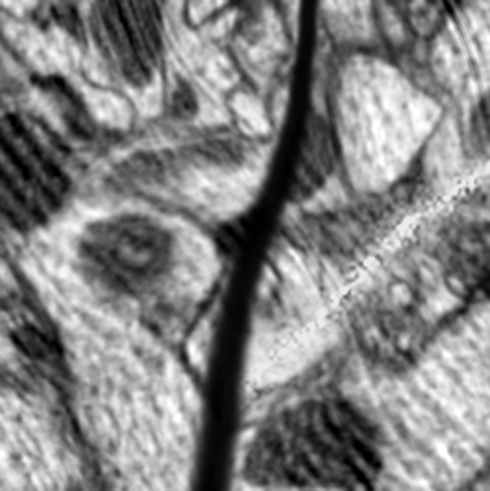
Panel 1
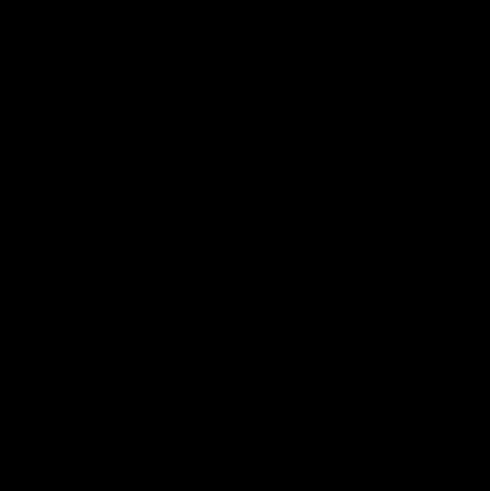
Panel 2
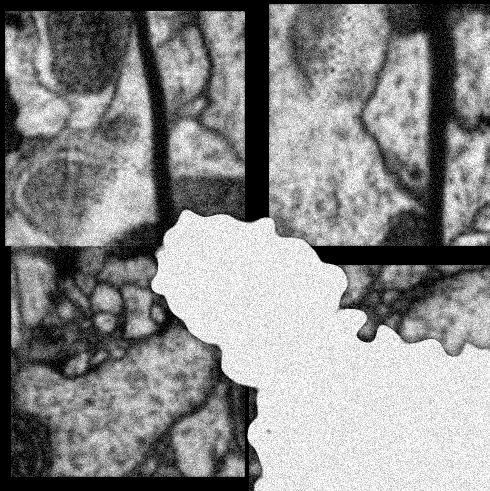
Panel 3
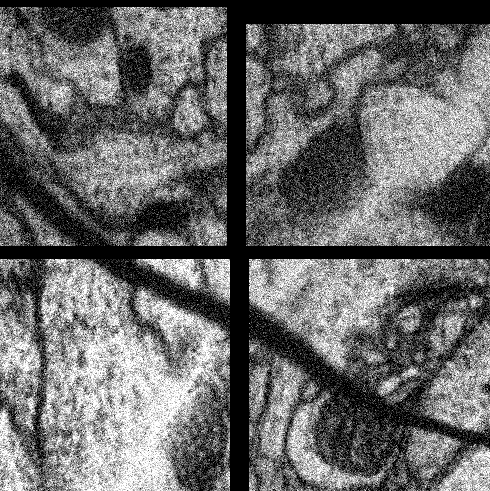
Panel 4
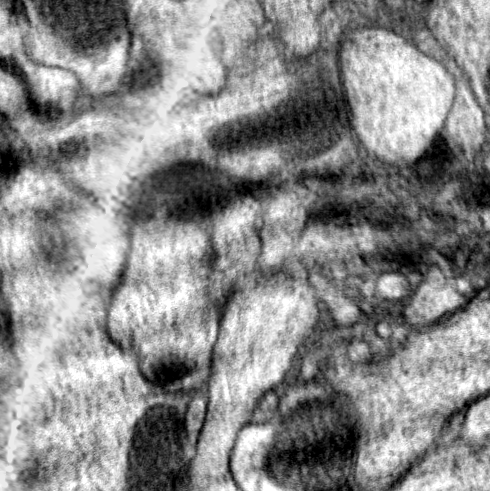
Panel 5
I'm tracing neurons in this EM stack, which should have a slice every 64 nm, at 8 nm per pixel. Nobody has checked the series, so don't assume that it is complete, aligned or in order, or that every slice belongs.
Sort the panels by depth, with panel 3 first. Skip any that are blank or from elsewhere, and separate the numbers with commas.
3, 1, 5, 4

